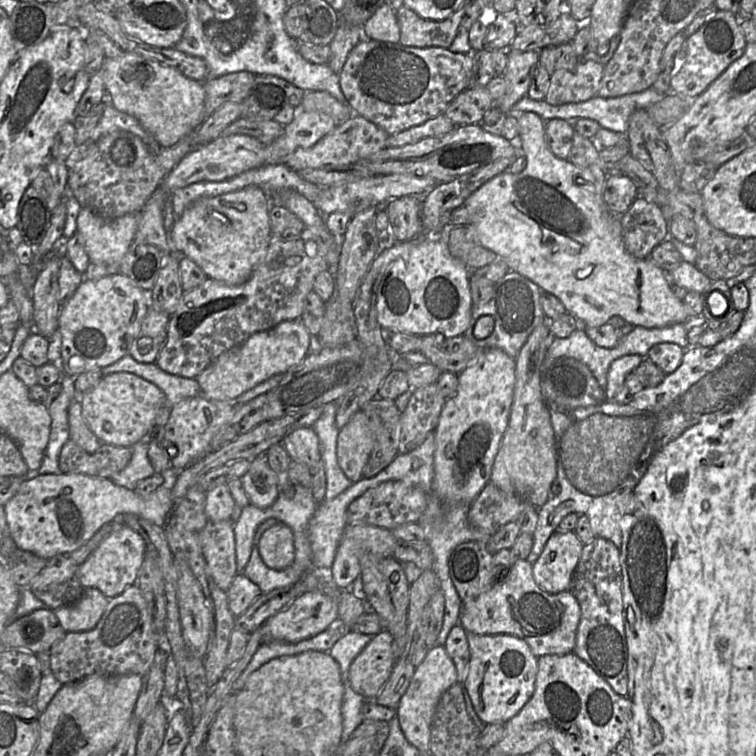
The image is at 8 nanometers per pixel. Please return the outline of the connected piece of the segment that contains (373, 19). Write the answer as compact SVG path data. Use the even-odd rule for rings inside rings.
M387 2L382 4L362 26L362 35L366 39L399 43L400 28L396 11Z

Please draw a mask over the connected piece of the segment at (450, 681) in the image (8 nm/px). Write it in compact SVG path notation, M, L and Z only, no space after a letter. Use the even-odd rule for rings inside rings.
M434 645L423 661L415 668L410 684L397 707L401 729L410 744L420 753L430 753L431 725L443 693L457 683L455 664L444 646Z

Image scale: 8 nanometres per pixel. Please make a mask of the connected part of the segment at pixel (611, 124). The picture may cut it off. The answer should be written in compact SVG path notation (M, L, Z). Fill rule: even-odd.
M652 87L641 92L625 94L618 97L603 98L597 95L583 102L565 103L561 105L551 105L545 100L537 101L529 98L528 96L524 96L513 106L509 114L519 115L521 112L534 112L544 121L559 118L573 122L578 118L589 118L597 121L604 129L626 135L629 127L629 119L633 111L636 109L648 109L651 105L660 101L664 96L664 94L657 92Z

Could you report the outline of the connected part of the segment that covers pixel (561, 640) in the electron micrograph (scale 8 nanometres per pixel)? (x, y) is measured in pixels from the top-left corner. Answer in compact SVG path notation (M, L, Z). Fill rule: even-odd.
M527 560L514 563L505 575L477 598L463 603L459 624L477 635L507 634L524 640L532 653L541 657L573 652L581 617L577 599L569 591L550 594L541 589Z

